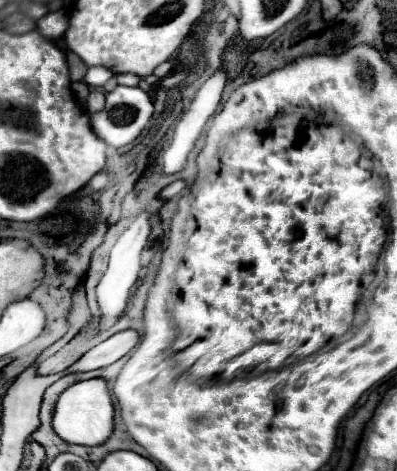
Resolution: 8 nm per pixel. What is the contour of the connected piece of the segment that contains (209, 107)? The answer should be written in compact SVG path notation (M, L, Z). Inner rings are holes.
M218 68L212 78L208 78L202 88L196 92L194 100L190 102L188 112L180 118L174 140L170 148L164 152L164 172L174 174L184 168L184 162L194 148L194 142L202 134L208 118L216 112L220 100L222 100L222 90L228 82L228 72L224 68Z

